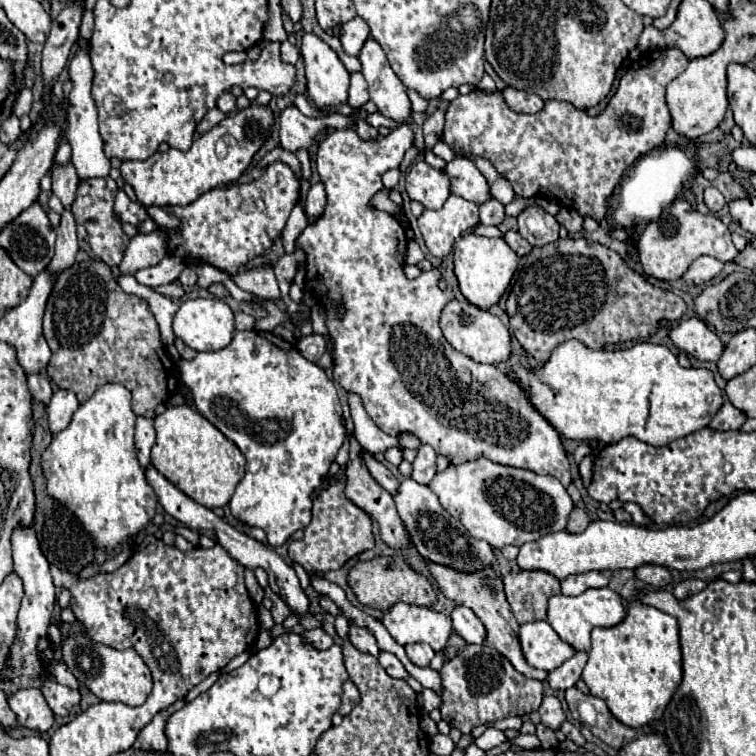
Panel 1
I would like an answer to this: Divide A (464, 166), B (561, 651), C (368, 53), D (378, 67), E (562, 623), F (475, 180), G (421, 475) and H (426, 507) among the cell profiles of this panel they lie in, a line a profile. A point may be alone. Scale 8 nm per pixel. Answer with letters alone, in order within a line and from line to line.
A F
B
C D
E
G
H

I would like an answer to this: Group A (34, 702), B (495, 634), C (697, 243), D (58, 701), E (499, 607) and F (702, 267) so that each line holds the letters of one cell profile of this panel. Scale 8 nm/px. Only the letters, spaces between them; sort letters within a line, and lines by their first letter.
A
B E
C
D
F

